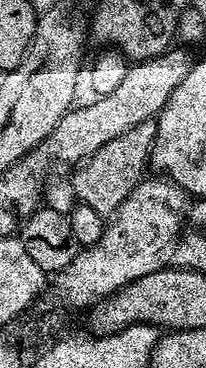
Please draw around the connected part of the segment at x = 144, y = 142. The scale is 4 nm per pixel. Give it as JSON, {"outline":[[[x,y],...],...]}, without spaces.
{"outline":[[[148,119],[141,125],[135,125],[133,129],[127,129],[125,133],[119,133],[119,137],[107,141],[107,145],[103,145],[93,156],[84,160],[74,170],[78,171],[71,175],[76,198],[80,202],[91,205],[95,213],[106,217],[112,216],[113,212],[119,209],[119,205],[123,205],[131,189],[135,189],[135,185],[140,183],[146,174],[156,132],[156,122]]]}

